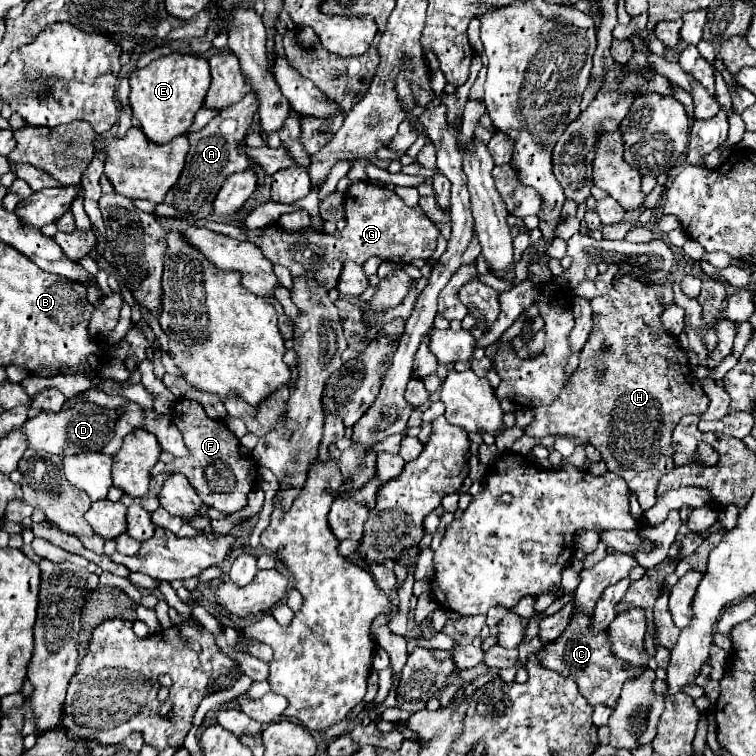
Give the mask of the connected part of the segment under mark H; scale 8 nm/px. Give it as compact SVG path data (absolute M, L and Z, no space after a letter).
M615 276L613 290L607 296L597 296L591 300L595 326L581 350L581 362L577 370L553 404L533 408L535 418L525 428L525 434L531 438L555 434L575 438L581 446L591 444L595 450L599 450L607 470L625 478L629 488L637 492L643 510L649 510L655 504L659 478L675 468L671 434L677 422L687 414L703 414L709 406L709 398L701 388L701 380L689 366L687 352L661 324L661 314L667 304L673 304L673 286L669 282L643 284L631 276Z

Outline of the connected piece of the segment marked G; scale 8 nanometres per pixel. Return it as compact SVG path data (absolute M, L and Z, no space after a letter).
M357 182L347 188L345 220L347 226L343 232L335 234L319 234L311 228L289 234L281 226L267 226L247 232L247 236L263 248L273 264L289 268L293 276L315 278L327 290L333 290L345 260L355 260L357 264L367 262L371 256L395 264L409 264L415 258L427 260L435 252L437 238L441 234L441 230L425 216L421 208L409 208L395 192L373 182Z

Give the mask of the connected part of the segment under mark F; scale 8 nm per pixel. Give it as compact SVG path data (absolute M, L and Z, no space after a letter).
M187 398L177 400L175 410L173 410L173 422L181 430L183 440L187 442L189 456L175 458L169 464L159 462L151 470L151 474L157 476L161 472L181 472L189 478L197 496L207 506L211 506L223 514L239 512L247 506L247 494L255 488L257 464L255 464L255 460L239 454L239 440L235 438L235 434L231 434L227 430L227 426L221 420L211 420L207 416L197 416L197 414L205 414L205 410L199 402L187 400Z

